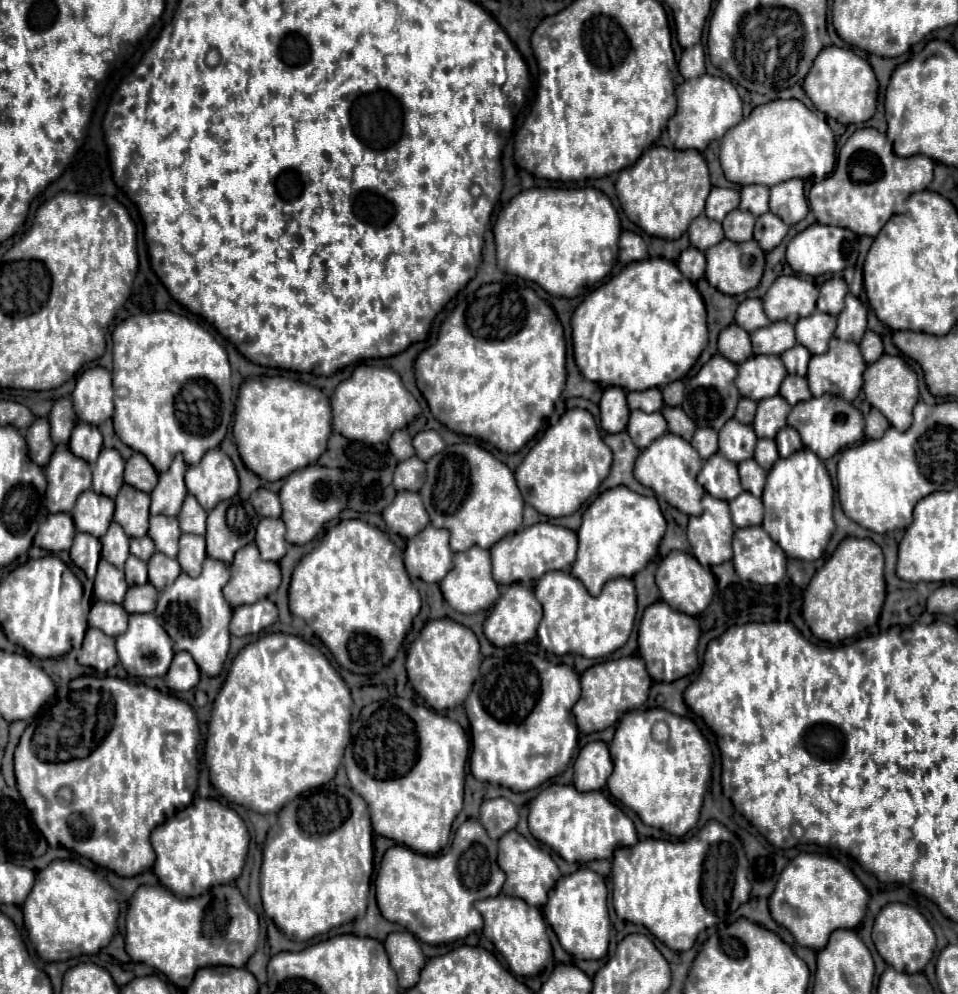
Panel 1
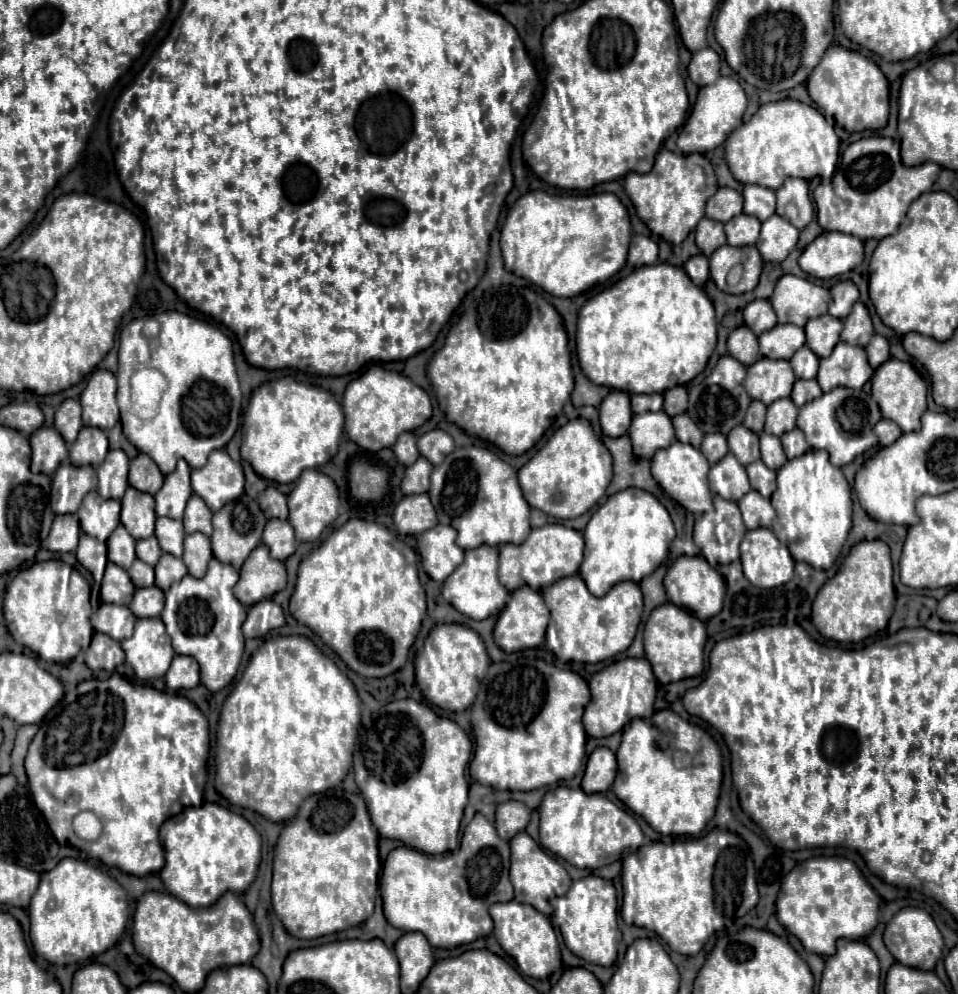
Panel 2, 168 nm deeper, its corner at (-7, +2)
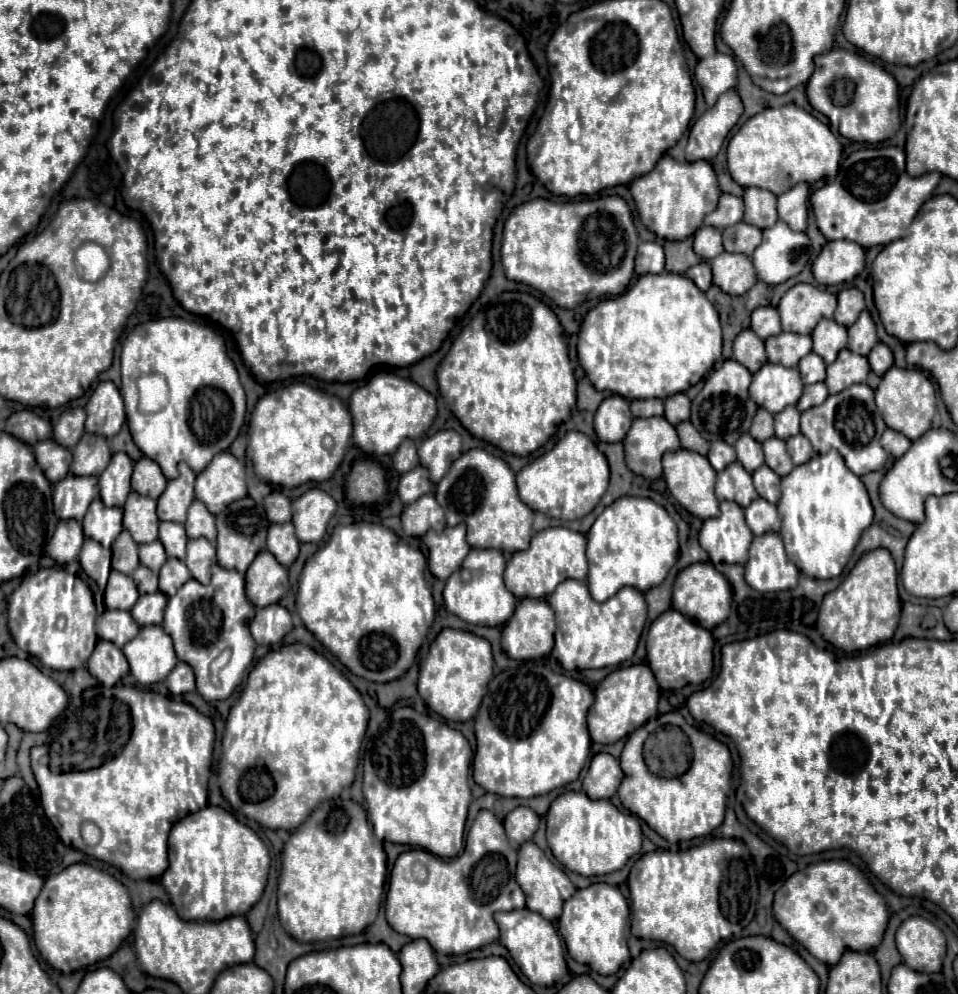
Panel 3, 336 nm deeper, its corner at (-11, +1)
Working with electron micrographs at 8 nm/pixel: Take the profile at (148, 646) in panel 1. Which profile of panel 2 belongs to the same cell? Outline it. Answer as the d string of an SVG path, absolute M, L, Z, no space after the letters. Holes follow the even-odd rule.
M137 619L133 637L121 641L121 647L125 649L127 663L143 681L163 677L175 657L161 619Z

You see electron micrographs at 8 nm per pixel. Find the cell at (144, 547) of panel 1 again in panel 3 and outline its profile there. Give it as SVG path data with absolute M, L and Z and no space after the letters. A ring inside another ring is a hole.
M155 540L155 542L139 546L139 560L141 560L143 566L151 568L153 572L159 572L159 568L167 560L167 554L165 554L165 548L161 546L161 542Z

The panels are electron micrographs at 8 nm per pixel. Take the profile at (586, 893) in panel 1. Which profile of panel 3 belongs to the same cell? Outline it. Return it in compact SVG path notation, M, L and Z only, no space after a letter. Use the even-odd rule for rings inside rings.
M591 884L581 888L563 906L563 914L557 922L561 936L565 938L569 956L581 964L591 966L599 974L615 974L625 960L629 960L629 948L625 938L625 924L629 918L629 906L617 886Z

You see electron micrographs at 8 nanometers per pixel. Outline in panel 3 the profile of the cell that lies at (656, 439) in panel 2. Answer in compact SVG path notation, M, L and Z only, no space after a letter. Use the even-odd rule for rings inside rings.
M635 418L629 434L623 440L625 462L643 478L661 476L661 456L667 450L679 448L675 426L661 418Z

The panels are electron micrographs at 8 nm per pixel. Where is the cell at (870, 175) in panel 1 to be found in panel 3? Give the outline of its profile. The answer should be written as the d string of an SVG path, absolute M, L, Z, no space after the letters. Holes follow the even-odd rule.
M897 146L857 150L841 164L835 178L811 194L817 228L827 240L853 240L863 248L889 244L905 236L919 206L931 198L939 180L937 172L911 178L905 172L905 152Z

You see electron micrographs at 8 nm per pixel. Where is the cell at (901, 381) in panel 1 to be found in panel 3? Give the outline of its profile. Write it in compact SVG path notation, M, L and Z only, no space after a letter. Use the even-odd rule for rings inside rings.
M891 366L883 374L881 384L875 390L875 402L877 402L877 410L881 412L889 428L905 434L909 440L917 440L921 434L925 434L925 430L931 428L937 396L929 378L923 376L919 370L905 370L905 368Z

